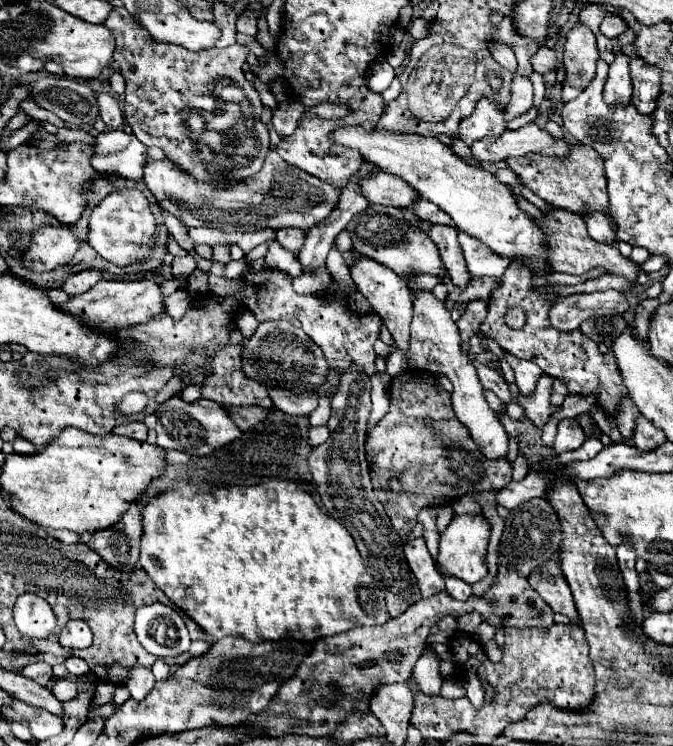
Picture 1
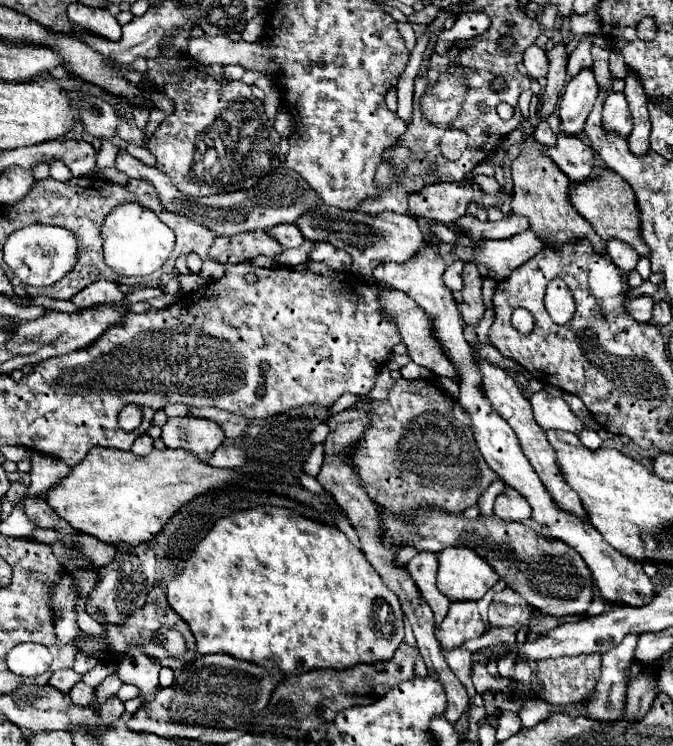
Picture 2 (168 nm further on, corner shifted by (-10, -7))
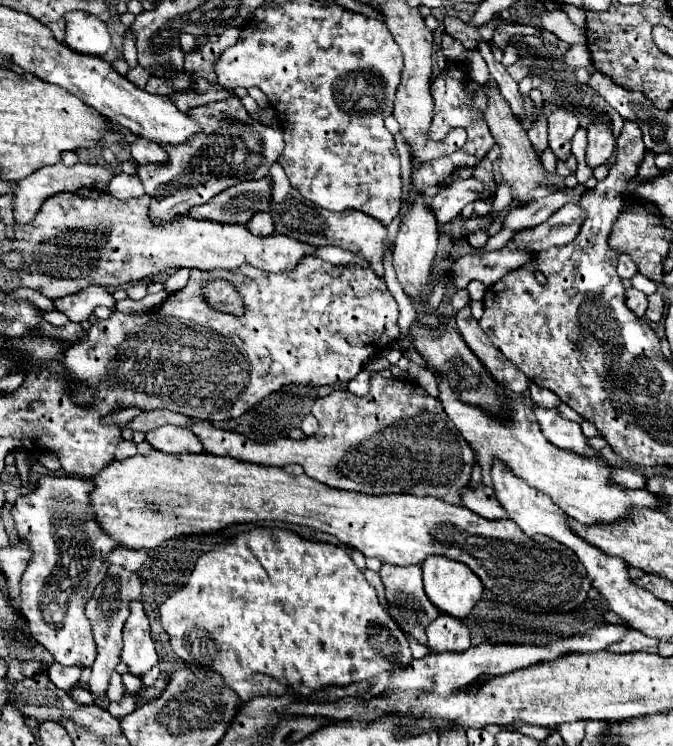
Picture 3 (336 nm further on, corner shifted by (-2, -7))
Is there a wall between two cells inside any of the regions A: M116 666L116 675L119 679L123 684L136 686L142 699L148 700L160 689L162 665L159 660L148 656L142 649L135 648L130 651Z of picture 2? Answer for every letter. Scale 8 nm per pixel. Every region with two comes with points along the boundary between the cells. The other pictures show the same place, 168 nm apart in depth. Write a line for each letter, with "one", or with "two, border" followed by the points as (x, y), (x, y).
A: one

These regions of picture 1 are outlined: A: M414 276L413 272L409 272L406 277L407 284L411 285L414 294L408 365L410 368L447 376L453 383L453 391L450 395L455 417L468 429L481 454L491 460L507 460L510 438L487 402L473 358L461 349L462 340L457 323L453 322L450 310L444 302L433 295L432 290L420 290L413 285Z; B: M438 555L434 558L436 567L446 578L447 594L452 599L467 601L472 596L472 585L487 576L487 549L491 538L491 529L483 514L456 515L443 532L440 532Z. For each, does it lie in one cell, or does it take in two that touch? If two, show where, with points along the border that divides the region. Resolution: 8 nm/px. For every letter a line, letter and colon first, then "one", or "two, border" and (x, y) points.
A: one
B: two, border (446, 578), (448, 576), (459, 577), (471, 585)

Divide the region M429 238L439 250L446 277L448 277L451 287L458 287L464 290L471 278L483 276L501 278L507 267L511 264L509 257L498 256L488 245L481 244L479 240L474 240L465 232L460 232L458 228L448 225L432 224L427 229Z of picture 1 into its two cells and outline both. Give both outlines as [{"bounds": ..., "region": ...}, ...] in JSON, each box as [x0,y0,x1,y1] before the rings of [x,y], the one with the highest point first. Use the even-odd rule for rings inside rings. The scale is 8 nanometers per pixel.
[{"bounds":[427,224,471,290],"region":[[[432,224],[427,229],[429,238],[439,250],[446,277],[451,287],[464,290],[471,281],[469,270],[466,269],[464,253],[458,241],[458,228],[448,225]]]},{"bounds":[458,232,511,278],"region":[[[458,232],[458,241],[464,253],[466,269],[472,278],[501,278],[511,264],[509,257],[498,256],[498,253],[493,252],[488,245],[481,244],[465,232]]]}]

